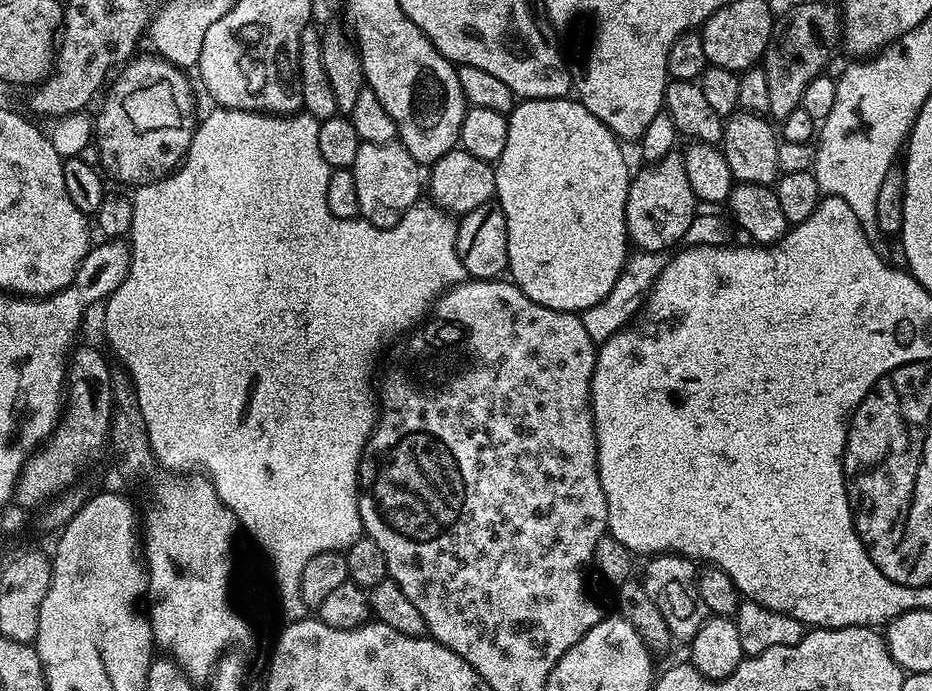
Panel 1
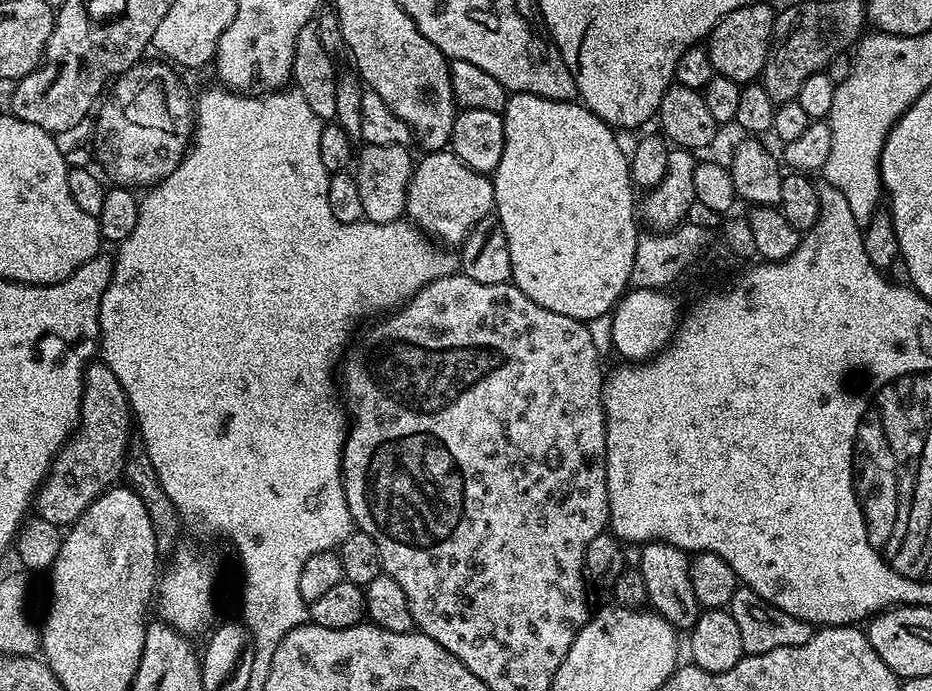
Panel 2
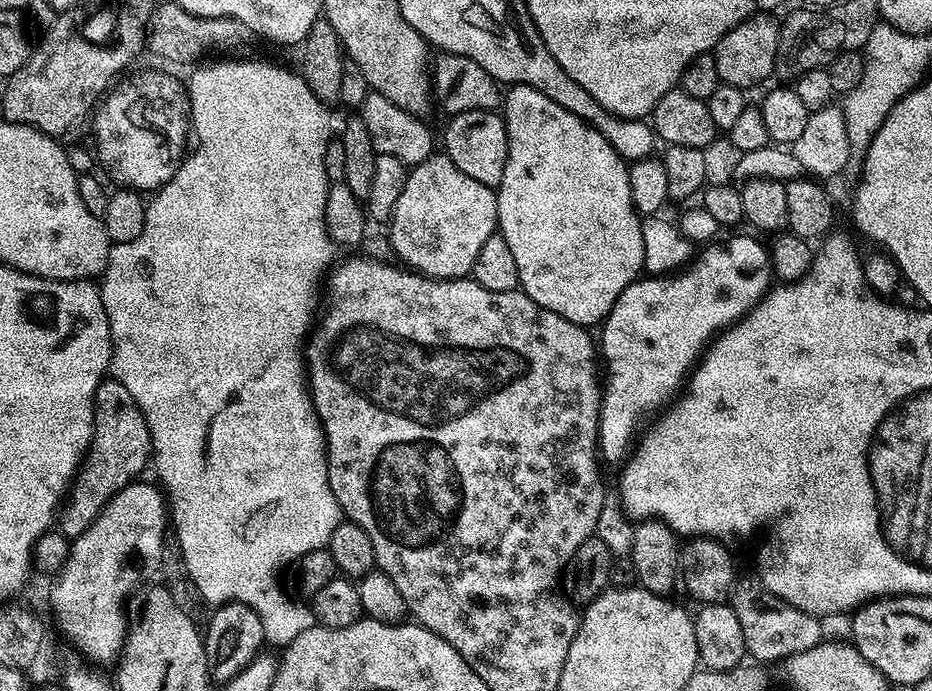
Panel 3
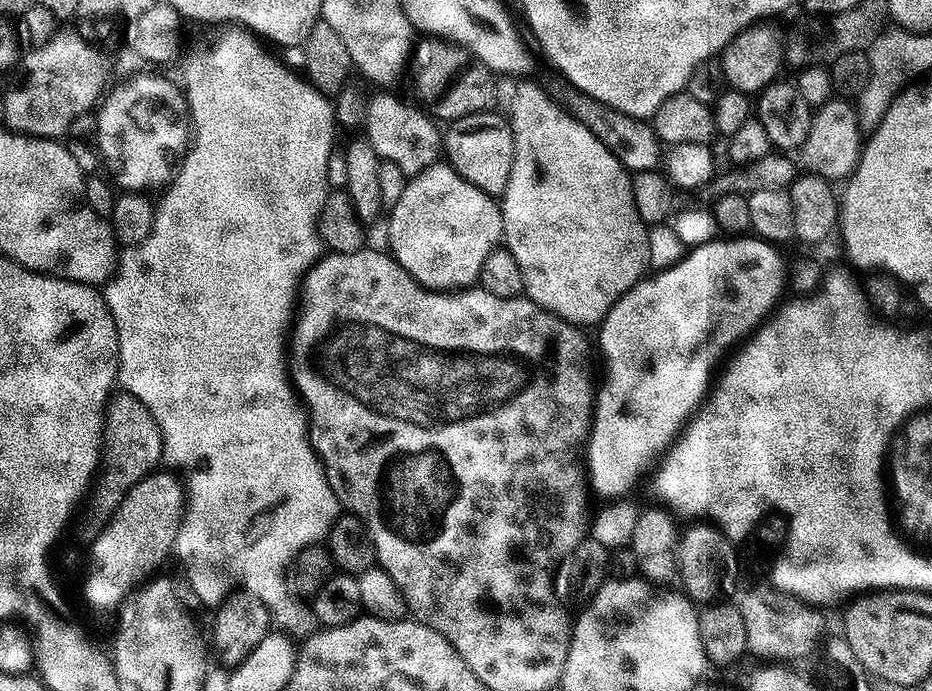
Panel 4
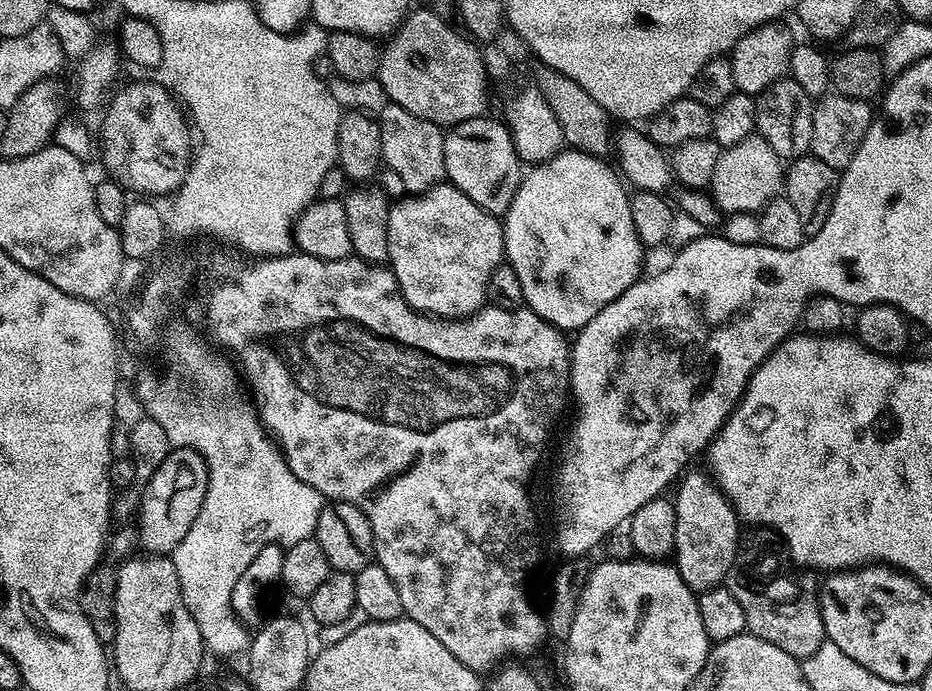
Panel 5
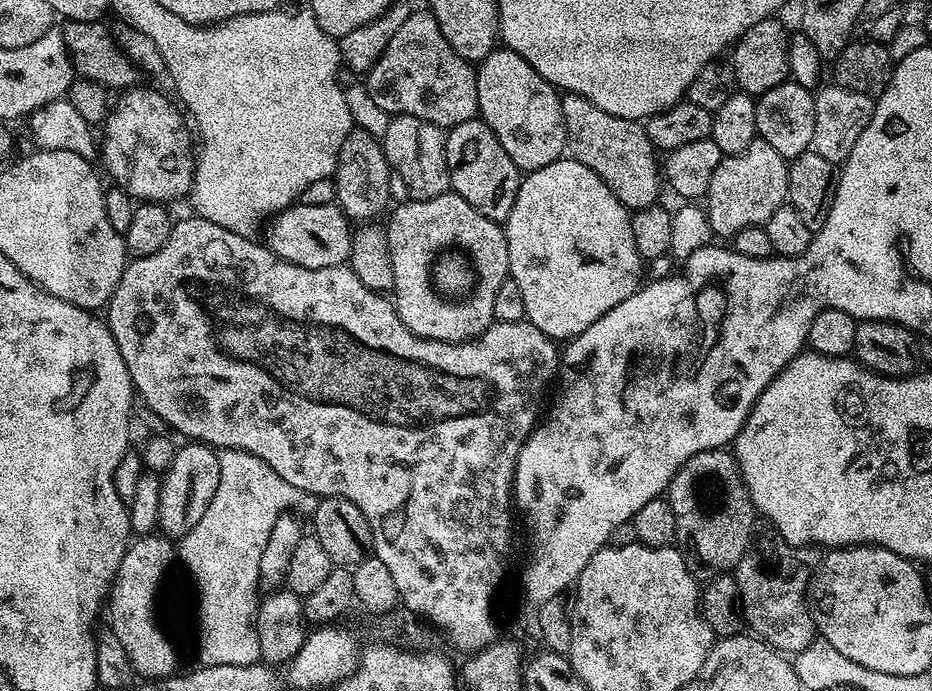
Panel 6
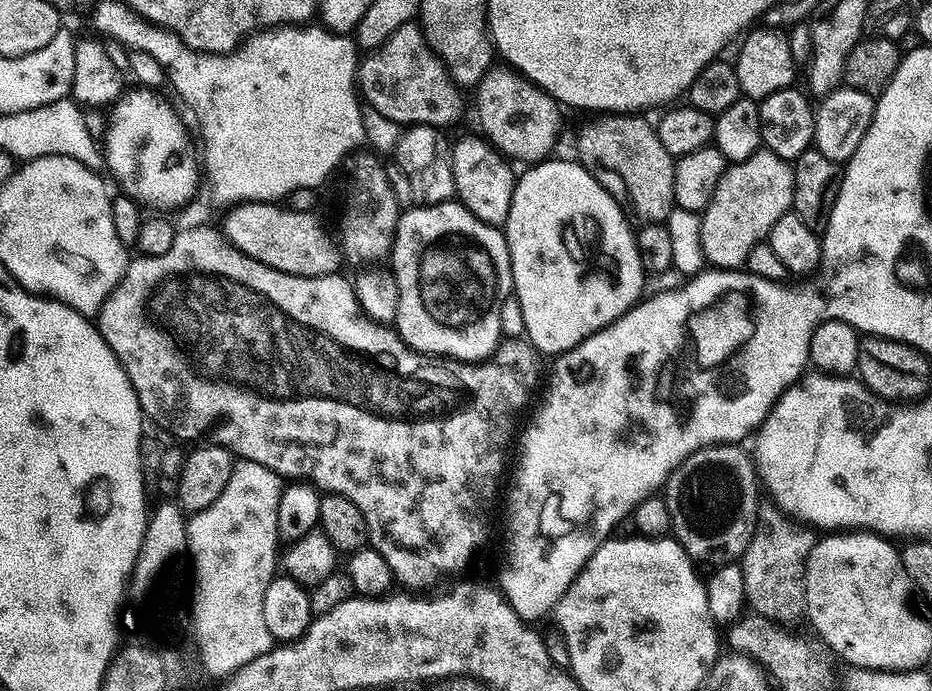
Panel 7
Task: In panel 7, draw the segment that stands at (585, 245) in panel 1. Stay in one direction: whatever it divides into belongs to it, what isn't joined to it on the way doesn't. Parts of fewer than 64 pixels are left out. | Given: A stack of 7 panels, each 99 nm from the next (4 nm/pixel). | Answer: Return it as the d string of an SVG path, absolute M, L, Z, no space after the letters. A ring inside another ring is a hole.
M545 159L543 162L533 163L527 170L520 172L516 189L510 202L510 214L506 225L506 235L508 238L508 253L512 263L512 286L514 295L522 306L522 322L524 323L524 336L540 352L545 352L549 358L555 358L562 352L568 352L572 348L578 347L586 338L590 338L598 330L613 324L622 314L626 314L641 299L640 291L644 288L646 273L636 245L636 234L633 225L628 225L629 217L620 201L615 200L601 184L584 169L583 164L572 160Z

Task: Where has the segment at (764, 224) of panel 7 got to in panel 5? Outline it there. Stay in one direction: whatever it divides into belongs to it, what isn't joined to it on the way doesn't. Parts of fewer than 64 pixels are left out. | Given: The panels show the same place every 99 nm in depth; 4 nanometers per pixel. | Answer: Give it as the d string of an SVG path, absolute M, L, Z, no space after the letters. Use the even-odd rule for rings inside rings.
M758 134L742 138L742 142L723 149L718 163L714 165L714 178L710 185L710 195L721 213L759 213L765 204L777 199L784 186L785 161L776 153L774 146Z

